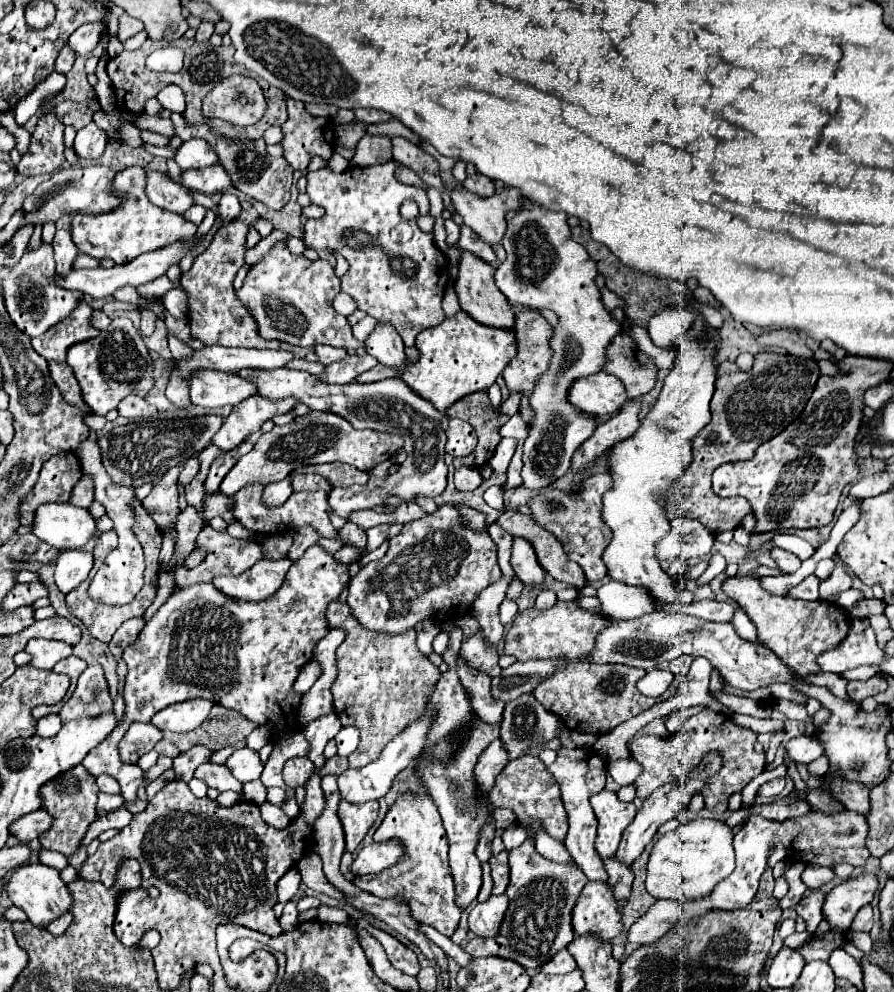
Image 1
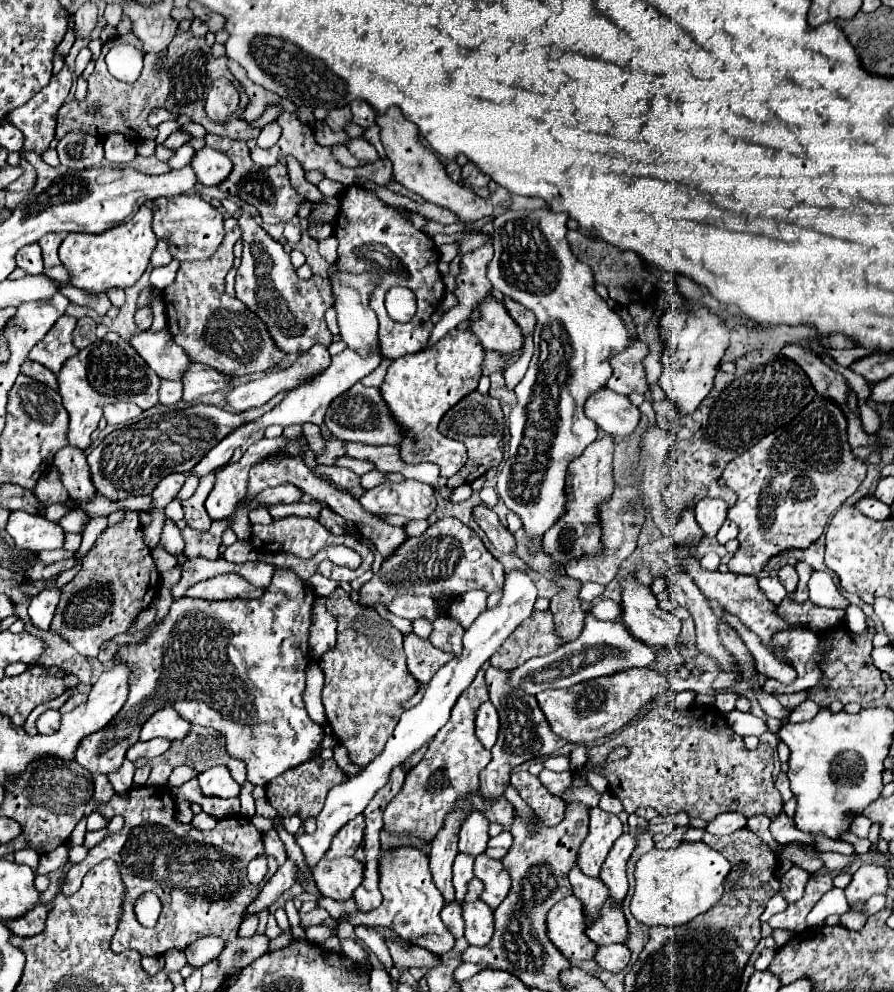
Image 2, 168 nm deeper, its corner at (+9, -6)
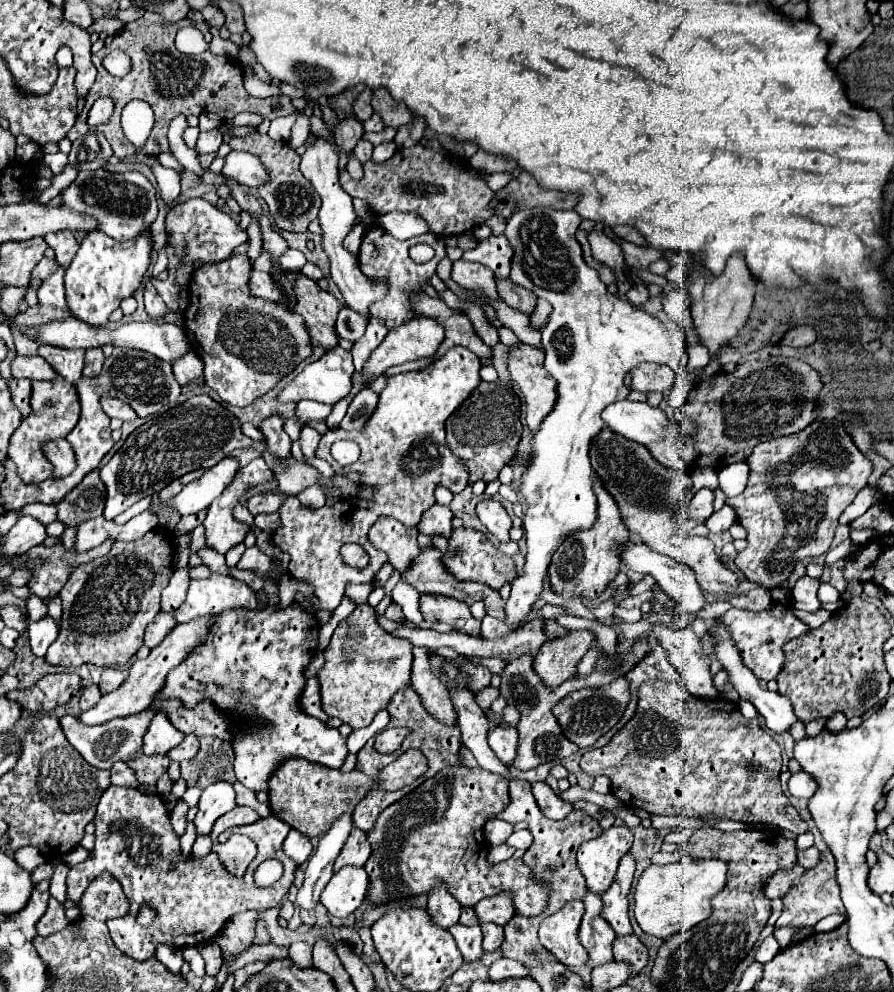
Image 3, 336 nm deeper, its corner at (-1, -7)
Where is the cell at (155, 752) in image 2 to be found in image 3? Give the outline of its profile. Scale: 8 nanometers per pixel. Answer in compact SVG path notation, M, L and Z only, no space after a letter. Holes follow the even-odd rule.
M186 734L186 738L182 740L182 744L178 744L176 748L172 748L166 756L170 760L176 760L176 762L182 762L182 760L190 760L192 756L196 756L198 752L198 738L194 734Z

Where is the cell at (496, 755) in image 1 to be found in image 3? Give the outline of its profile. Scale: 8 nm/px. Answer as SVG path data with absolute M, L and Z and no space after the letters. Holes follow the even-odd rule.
M438 882L428 898L428 912L432 912L434 924L440 924L442 928L450 928L452 924L458 922L462 906L456 904L458 900L448 892L448 886L444 882Z

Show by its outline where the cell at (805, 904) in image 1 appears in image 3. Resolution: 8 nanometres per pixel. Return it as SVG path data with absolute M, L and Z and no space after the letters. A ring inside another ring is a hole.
M822 852L820 854L822 860L816 868L806 870L804 880L800 880L800 884L796 884L796 888L792 888L792 892L788 896L784 896L784 912L782 916L776 920L776 928L784 928L784 926L814 926L818 920L822 920L828 914L844 914L844 904L840 900L840 886L836 882L836 860L832 856L832 852Z

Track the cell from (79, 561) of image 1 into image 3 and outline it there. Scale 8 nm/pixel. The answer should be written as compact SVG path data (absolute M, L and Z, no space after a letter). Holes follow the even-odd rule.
M46 614L44 618L36 620L36 622L30 622L28 626L28 634L30 634L30 646L32 646L32 652L36 656L44 656L48 646L56 640L58 636L58 624L56 620Z

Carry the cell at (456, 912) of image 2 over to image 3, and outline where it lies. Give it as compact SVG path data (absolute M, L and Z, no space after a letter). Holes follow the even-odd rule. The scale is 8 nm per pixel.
M454 924L450 928L450 934L454 936L464 960L476 960L482 956L482 932L478 926L464 926L464 924Z

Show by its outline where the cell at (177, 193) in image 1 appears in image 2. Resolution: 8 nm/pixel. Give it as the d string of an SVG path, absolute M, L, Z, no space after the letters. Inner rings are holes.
M176 195L172 199L168 197L158 197L152 203L152 231L156 233L158 239L168 241L168 249L174 259L178 261L194 261L194 259L210 259L214 251L220 247L224 239L224 217L222 213L212 207L208 201L204 201L198 195Z

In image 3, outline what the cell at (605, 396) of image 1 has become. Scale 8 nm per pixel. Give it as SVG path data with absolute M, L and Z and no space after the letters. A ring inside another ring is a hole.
M628 398L608 404L602 412L602 420L612 432L638 444L664 438L668 424L668 418L660 408L646 402L632 402Z

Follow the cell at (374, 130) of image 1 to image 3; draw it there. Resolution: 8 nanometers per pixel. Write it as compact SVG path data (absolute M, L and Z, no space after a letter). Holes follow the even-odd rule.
M346 118L338 124L338 128L334 130L334 138L336 144L340 144L340 168L345 168L348 163L348 154L352 152L357 145L360 136L362 136L364 128L362 122L356 118Z

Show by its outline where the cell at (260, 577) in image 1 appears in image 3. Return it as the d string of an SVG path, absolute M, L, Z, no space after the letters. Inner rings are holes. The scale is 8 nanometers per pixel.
M212 574L206 580L192 580L186 602L174 612L178 622L190 622L206 614L218 614L228 608L258 608L256 592L242 580L224 574Z

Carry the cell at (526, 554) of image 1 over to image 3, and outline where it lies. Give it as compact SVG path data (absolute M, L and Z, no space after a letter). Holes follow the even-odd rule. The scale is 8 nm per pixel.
M480 500L480 504L476 506L476 514L490 534L494 534L500 542L510 542L512 520L500 502Z

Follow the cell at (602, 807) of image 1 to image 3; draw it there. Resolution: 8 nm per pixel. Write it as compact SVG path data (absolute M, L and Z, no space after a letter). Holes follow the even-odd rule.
M610 826L598 838L584 842L578 848L578 866L586 878L586 886L594 892L606 892L614 880L620 858L632 846L628 826Z

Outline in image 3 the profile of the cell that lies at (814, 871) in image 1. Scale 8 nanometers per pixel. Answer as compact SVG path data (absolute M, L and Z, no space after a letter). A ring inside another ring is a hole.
M796 866L792 868L792 872L776 872L776 876L772 876L772 880L768 880L766 888L764 888L764 894L768 898L782 898L790 892L790 888L794 886L794 882L804 876L806 868L802 866Z

